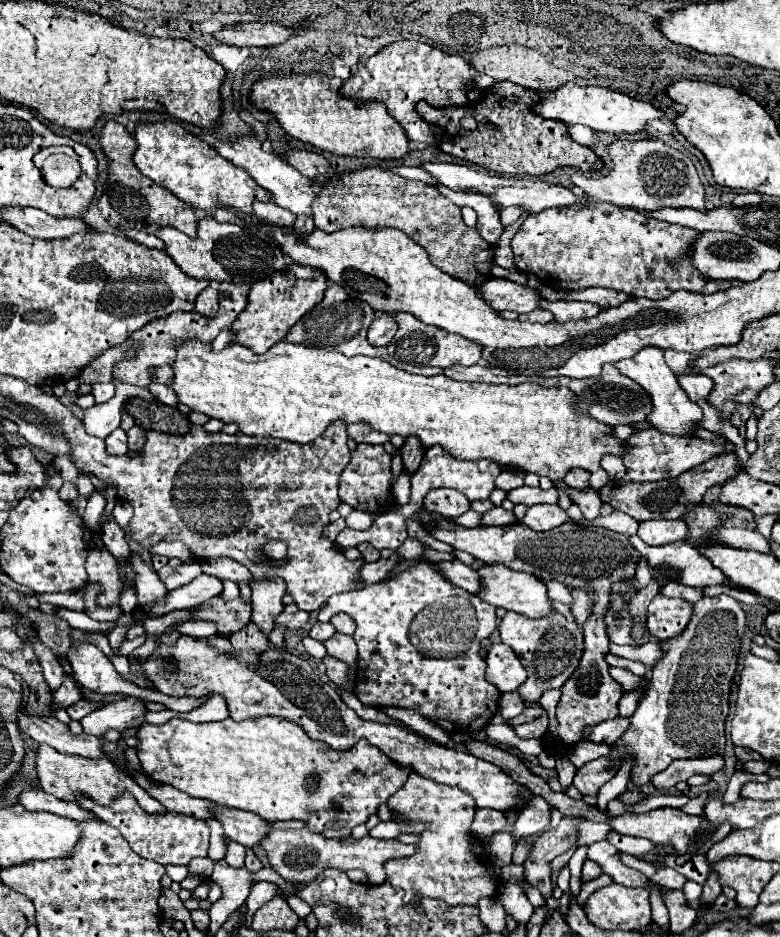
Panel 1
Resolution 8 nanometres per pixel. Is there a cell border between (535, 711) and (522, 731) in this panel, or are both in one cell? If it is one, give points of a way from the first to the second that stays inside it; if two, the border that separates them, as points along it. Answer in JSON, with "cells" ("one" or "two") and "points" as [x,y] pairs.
{"cells":"two","points":[[514,727],[527,722],[532,722],[533,720],[536,720],[537,718],[540,718],[541,716],[544,716],[546,714]]}

